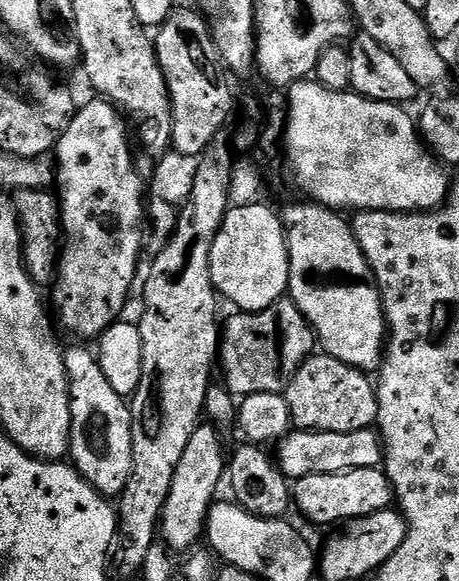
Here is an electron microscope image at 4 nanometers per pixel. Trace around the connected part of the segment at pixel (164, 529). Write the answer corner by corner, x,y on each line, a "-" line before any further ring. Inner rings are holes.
211,424
197,426
194,436
182,451
182,460
178,460
178,468
174,472
174,480
170,484
170,496
164,505
164,513
158,527
163,541
173,551
184,552
195,547
196,541
203,539
208,524
208,511
217,501
216,489
226,478
226,443
220,438
218,431

